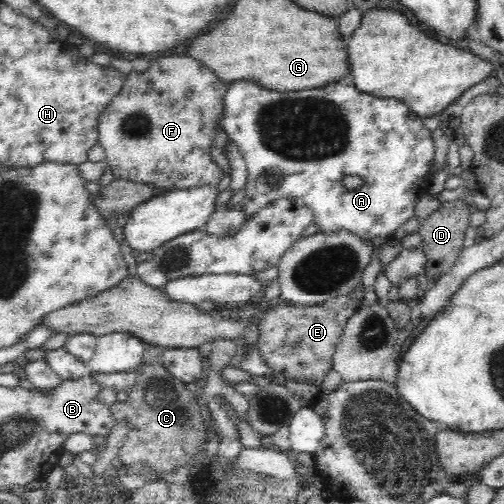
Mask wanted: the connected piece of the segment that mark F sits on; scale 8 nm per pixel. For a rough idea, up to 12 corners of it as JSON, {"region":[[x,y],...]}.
{"region":[[170,55],[100,113],[115,179],[219,185],[226,84]]}

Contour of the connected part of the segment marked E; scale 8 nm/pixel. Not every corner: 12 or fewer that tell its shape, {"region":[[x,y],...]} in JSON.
{"region":[[363,287],[321,305],[264,311],[256,351],[321,386]]}

